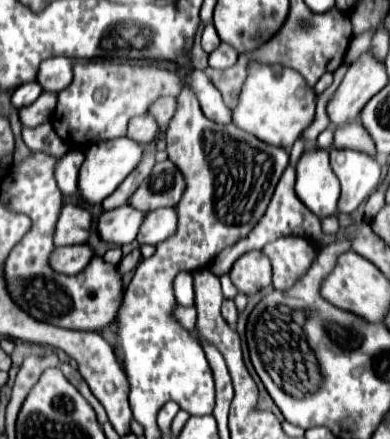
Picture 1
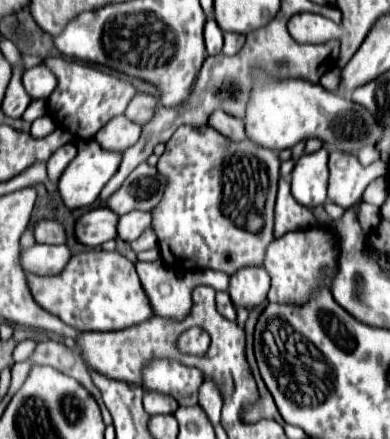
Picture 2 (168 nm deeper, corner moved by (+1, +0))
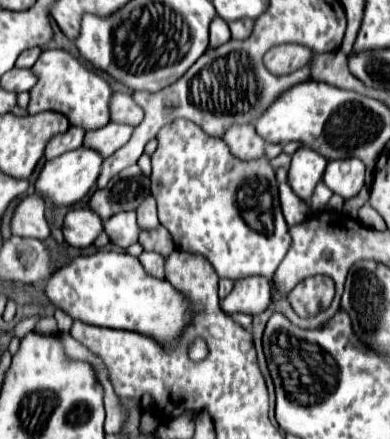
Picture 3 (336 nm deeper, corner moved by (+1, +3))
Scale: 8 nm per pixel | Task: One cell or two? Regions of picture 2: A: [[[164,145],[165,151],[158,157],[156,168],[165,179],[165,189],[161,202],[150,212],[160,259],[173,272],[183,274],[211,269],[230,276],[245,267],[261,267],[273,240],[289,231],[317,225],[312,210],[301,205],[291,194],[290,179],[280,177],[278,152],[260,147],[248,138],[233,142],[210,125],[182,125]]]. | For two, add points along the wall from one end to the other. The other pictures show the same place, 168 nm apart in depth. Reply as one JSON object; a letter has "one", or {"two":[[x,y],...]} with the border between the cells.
{"A":{"two":[[280,177],[277,180],[273,209],[273,234],[276,237]]}}

